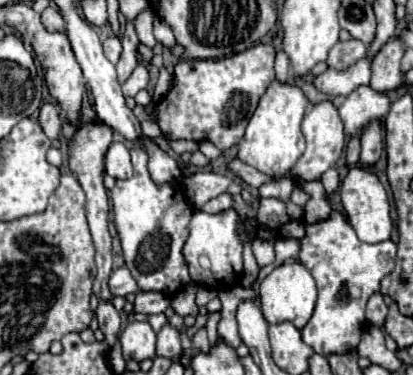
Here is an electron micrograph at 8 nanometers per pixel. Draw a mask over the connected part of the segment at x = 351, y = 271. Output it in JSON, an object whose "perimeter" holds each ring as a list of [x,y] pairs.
{"perimeter":[[[332,211],[330,219],[306,225],[306,237],[302,239],[300,263],[312,273],[318,287],[318,301],[314,315],[300,331],[302,341],[312,347],[314,353],[324,357],[328,355],[346,355],[354,351],[360,343],[362,333],[366,331],[366,301],[372,293],[380,291],[382,277],[394,271],[396,263],[396,245],[392,241],[368,245],[362,243],[346,221],[344,215]]]}

